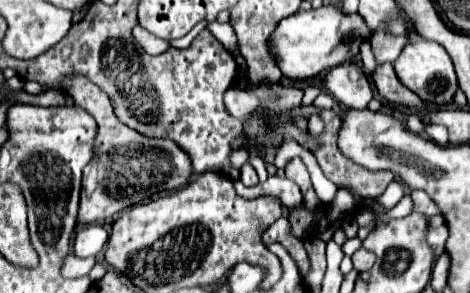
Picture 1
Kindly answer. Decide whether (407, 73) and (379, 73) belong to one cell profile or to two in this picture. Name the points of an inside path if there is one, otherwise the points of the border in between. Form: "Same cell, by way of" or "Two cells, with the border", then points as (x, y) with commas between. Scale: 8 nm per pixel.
Two cells, with the border (393, 64), (396, 75), (400, 80), (400, 83), (402, 85), (405, 85), (410, 91), (413, 91), (422, 101), (425, 101), (425, 104), (427, 106)

